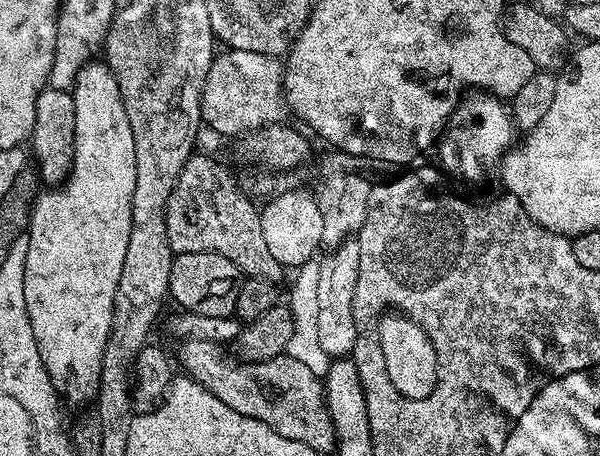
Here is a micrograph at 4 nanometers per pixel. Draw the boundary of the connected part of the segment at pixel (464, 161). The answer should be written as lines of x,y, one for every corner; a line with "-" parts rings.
473,93
460,100
454,113
448,119
444,132
440,135
435,154
439,161
440,170
446,175
449,174
465,183
481,183
487,174
502,164
503,156
507,154
514,142
514,122
510,117
508,108
502,100
495,98
490,93

